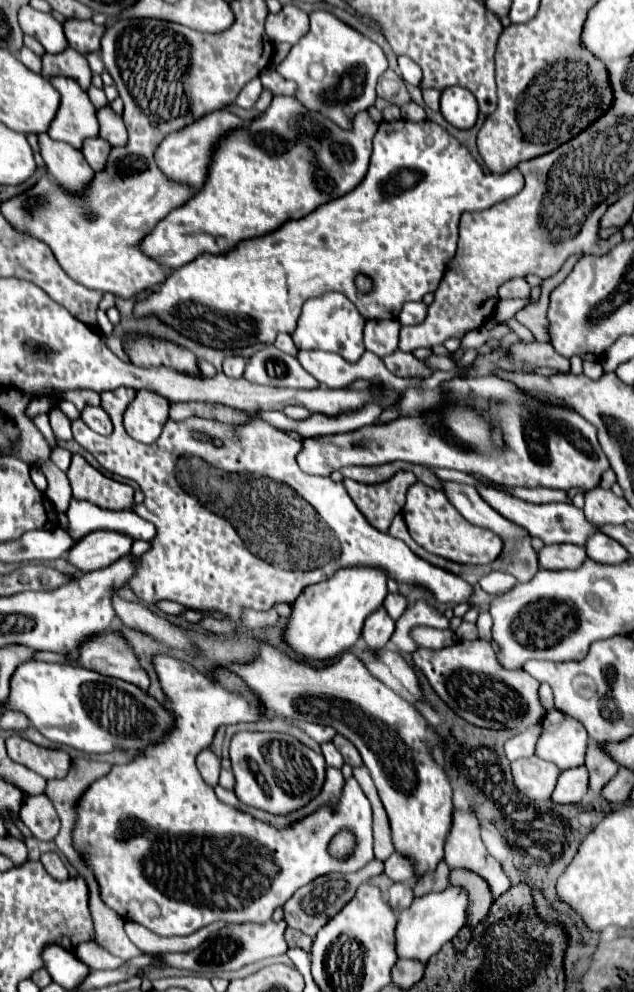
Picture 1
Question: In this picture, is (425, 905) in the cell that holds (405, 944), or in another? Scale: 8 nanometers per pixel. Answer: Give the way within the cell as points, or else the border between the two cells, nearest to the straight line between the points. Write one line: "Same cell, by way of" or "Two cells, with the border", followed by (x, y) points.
Same cell, by way of (417, 925)

